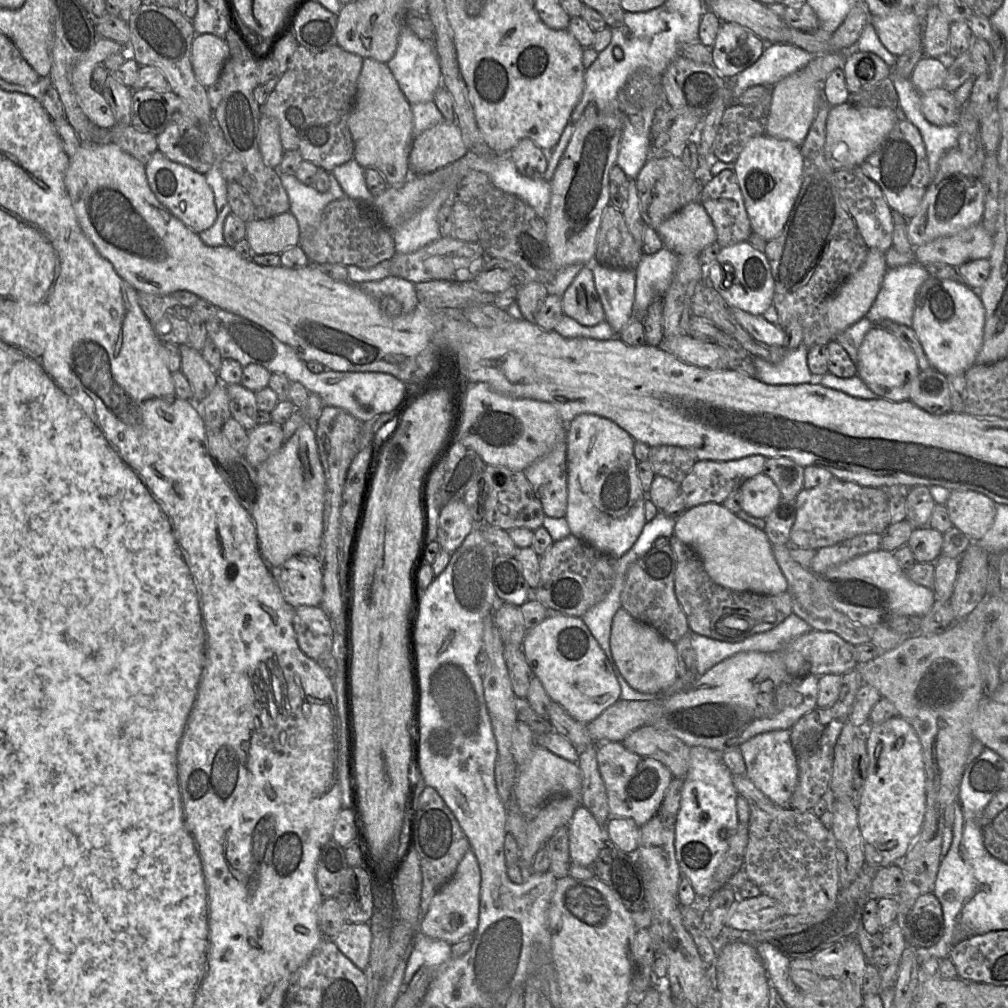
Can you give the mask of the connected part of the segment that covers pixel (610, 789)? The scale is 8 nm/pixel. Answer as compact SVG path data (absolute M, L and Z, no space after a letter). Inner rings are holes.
M610 741L598 746L597 763L605 785L611 817L630 818L638 826L642 826L659 811L674 777L664 764L629 751L622 742Z

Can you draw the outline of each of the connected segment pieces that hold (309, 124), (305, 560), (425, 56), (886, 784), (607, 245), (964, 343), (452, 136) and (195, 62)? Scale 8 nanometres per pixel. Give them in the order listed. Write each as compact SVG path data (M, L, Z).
M338 45L322 52L297 47L289 68L279 76L274 91L260 108L261 116L278 122L284 151L296 150L304 161L328 172L353 158L348 118L354 107L362 64L363 58Z
M298 554L278 569L271 569L285 601L294 609L300 606L320 606L323 597L323 575L318 557Z
M405 24L400 28L397 50L387 63L400 90L412 104L433 101L435 93L442 86L441 69L434 43L417 37Z
M899 715L877 725L867 725L866 728L867 752L869 755L868 775L860 792L858 807L858 824L863 838L863 850L865 865L884 868L899 863L907 854L912 844L919 836L926 812L926 771L923 758L923 750L919 737L914 728Z
M608 205L596 239L595 260L615 269L636 270L642 255L642 247L629 232L622 211Z
M929 277L915 301L912 329L933 369L945 376L965 374L982 347L985 308L976 290L962 281Z
M445 120L414 137L409 152L410 175L431 174L462 158L467 150L460 128Z
M196 34L192 42L191 63L197 80L206 88L216 83L230 58L225 39L213 34Z

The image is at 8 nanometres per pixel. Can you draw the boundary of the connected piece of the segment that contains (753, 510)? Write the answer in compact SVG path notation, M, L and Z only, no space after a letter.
M764 473L746 480L738 491L742 497L742 511L755 518L765 519L782 498L776 484Z

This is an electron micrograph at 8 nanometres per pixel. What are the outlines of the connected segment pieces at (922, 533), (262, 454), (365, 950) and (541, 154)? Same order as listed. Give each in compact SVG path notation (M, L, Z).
M931 526L915 527L907 542L916 562L935 563L941 555L943 533Z
M273 422L257 425L254 429L248 430L248 439L244 456L253 467L257 468L283 445L282 425Z
M347 923L337 936L329 939L359 969L368 968L373 940L369 923Z
M522 139L510 152L509 157L523 176L537 179L543 177L547 169L547 154L532 140Z

